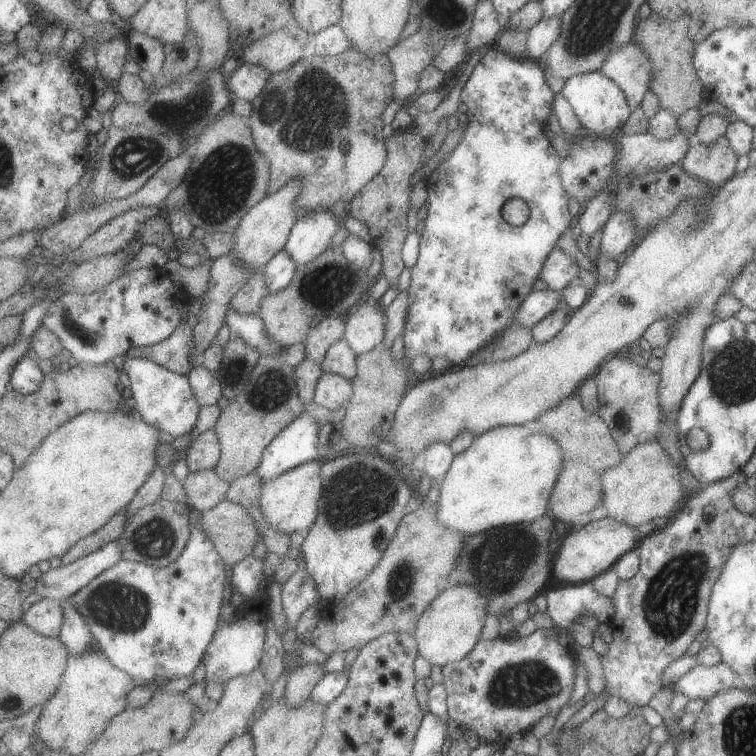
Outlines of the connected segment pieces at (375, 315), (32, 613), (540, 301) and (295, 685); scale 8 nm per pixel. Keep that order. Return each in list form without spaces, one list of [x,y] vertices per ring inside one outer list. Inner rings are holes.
[[[381,301],[362,303],[354,312],[346,315],[346,339],[358,355],[364,355],[382,346],[388,338],[389,324],[384,326],[387,309]]]
[[[42,599],[25,612],[24,622],[38,633],[49,637],[60,637],[66,622],[63,603],[54,599]]]
[[[544,289],[542,291],[532,291],[526,300],[518,306],[514,320],[520,326],[533,327],[538,324],[543,318],[552,314],[554,310],[558,310],[560,302],[562,302],[562,294],[560,291],[552,289]]]
[[[318,663],[302,665],[291,672],[286,686],[286,698],[292,706],[302,708],[313,698],[313,692],[317,684],[326,678],[326,666]]]

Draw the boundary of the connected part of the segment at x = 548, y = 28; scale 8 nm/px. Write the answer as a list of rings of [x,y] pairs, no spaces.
[[[560,16],[544,18],[528,30],[526,39],[526,56],[532,60],[541,61],[548,48],[558,40],[562,32],[562,20]]]

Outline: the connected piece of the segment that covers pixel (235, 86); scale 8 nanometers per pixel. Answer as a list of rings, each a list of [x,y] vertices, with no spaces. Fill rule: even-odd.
[[[246,61],[230,77],[230,88],[235,97],[254,102],[268,88],[268,82],[272,76],[274,74],[266,66]]]

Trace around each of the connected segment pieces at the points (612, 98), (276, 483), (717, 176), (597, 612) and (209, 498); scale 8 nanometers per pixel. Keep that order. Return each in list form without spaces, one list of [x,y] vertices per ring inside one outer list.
[[[598,71],[571,76],[565,80],[561,93],[570,102],[583,129],[592,135],[617,136],[632,111],[620,86]]]
[[[324,460],[308,462],[286,472],[278,480],[270,480],[263,484],[262,489],[262,508],[268,518],[268,523],[278,530],[284,530],[288,534],[294,532],[310,532],[314,524],[317,523],[318,514],[320,514],[320,498],[324,490],[325,473],[323,470]]]
[[[722,136],[710,146],[694,141],[680,164],[687,173],[719,186],[734,176],[738,157],[728,137]]]
[[[592,581],[575,584],[551,584],[544,593],[547,596],[547,613],[555,626],[565,630],[579,621],[584,612],[592,612],[600,623],[610,625],[616,612],[611,598],[596,592]]]
[[[208,469],[189,472],[185,485],[192,508],[208,512],[228,499],[233,483],[224,480],[217,469]]]

